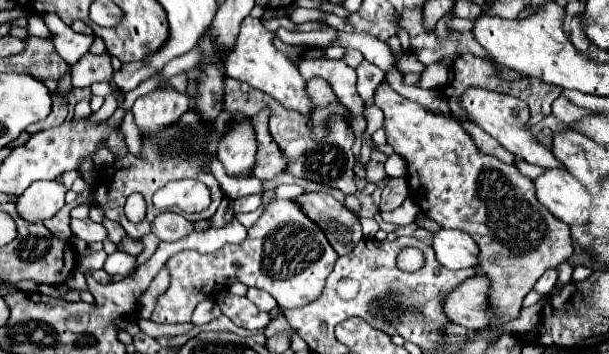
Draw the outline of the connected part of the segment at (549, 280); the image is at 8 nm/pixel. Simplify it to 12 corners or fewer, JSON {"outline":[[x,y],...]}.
{"outline":[[556,268],[546,270],[536,282],[536,292],[548,294],[558,282]]}

